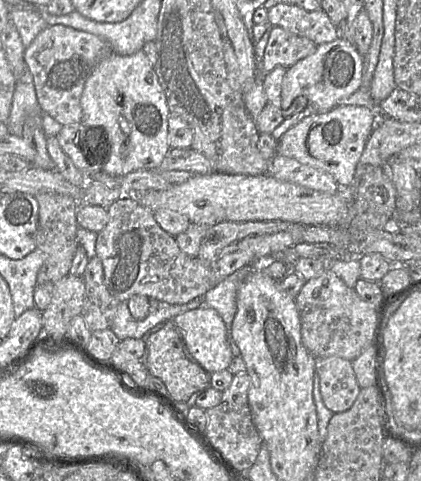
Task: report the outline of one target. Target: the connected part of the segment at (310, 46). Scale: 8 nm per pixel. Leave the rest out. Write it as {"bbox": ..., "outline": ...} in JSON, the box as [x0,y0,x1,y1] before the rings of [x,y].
{"bbox":[262,26,317,73],"outline":[[[274,26],[262,57],[262,69],[268,73],[277,66],[289,68],[314,53],[316,48],[317,45],[310,39]]]}

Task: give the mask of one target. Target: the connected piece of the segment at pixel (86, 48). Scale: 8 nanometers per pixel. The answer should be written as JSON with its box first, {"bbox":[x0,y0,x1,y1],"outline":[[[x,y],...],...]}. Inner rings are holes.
{"bbox":[24,24,113,126],"outline":[[[61,24],[48,25],[42,30],[24,50],[25,64],[32,74],[36,96],[42,112],[49,114],[63,126],[80,123],[82,118],[80,99],[85,82],[94,68],[111,53],[113,53],[111,47],[96,35]]]}

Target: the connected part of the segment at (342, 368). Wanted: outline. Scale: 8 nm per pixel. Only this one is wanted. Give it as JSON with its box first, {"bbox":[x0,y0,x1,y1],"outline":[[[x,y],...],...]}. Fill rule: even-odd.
{"bbox":[315,356,361,413],"outline":[[[337,356],[315,359],[320,393],[325,406],[333,413],[347,411],[352,407],[361,390],[352,362]]]}

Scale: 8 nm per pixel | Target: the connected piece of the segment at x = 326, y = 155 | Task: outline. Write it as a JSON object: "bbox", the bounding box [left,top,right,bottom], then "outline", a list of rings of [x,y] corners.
{"bbox":[276,105,376,187],"outline":[[[338,105],[324,113],[314,113],[287,130],[277,141],[276,154],[330,174],[339,187],[348,187],[356,166],[375,128],[376,111],[364,106]]]}

